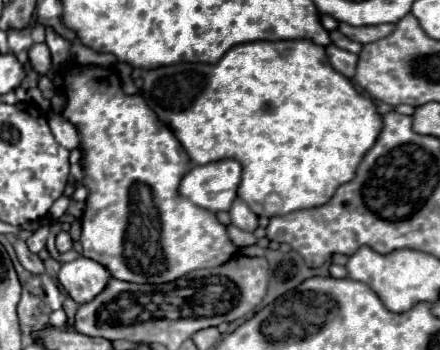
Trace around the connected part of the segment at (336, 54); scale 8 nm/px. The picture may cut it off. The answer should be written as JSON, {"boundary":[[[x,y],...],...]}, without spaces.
{"boundary":[[[329,44],[325,50],[327,50],[327,58],[329,58],[331,66],[339,74],[343,74],[345,78],[351,80],[355,76],[355,68],[357,68],[357,54],[351,54],[343,48],[337,48],[335,44]]]}

